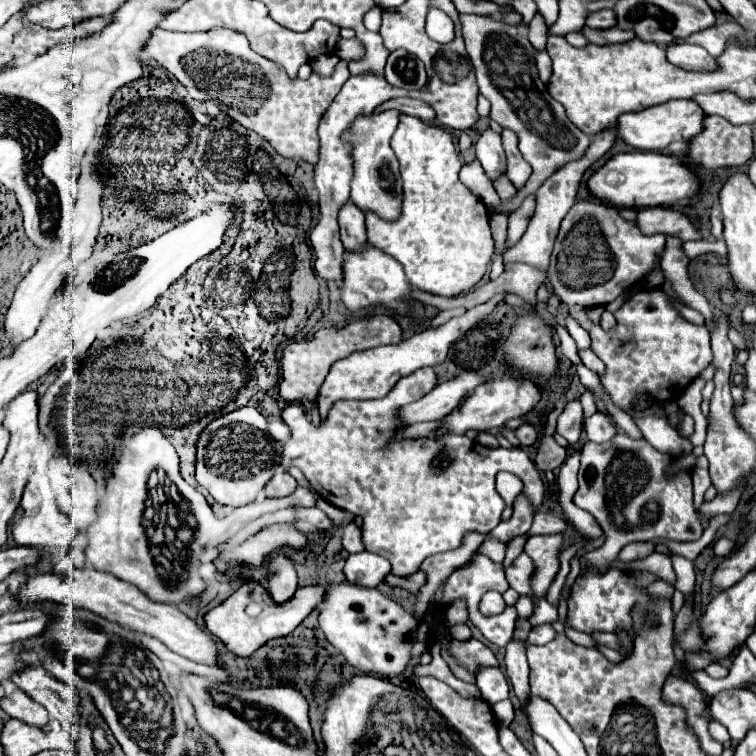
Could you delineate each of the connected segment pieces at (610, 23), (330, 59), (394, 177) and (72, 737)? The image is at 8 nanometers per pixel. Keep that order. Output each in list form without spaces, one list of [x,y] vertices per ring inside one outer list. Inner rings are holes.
[[[600,10],[588,16],[590,28],[614,28],[616,26],[616,12],[614,10]]]
[[[323,54],[311,60],[310,65],[312,70],[322,77],[330,76],[340,60],[336,54],[331,55],[333,56]]]
[[[388,110],[382,114],[360,116],[352,130],[344,134],[348,142],[352,142],[352,158],[354,158],[354,176],[352,176],[352,192],[350,200],[364,212],[374,212],[382,220],[396,222],[400,218],[402,208],[402,178],[398,172],[398,160],[390,148],[390,138],[398,126],[400,110]]]
[[[42,666],[36,670],[28,670],[28,674],[16,674],[12,682],[24,690],[32,700],[42,704],[50,718],[58,720],[62,724],[62,730],[68,734],[70,750],[76,752],[76,742],[80,738],[80,710],[78,710],[78,694],[72,686],[52,678]]]

